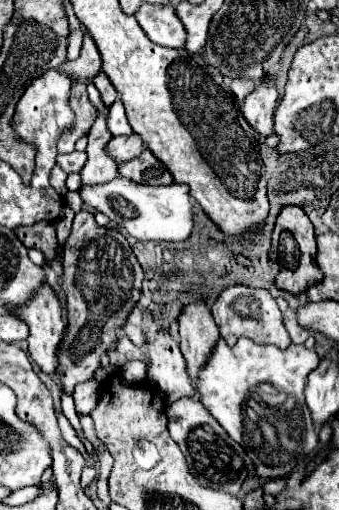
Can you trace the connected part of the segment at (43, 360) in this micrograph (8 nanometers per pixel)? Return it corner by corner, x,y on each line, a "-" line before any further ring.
46,283
42,287
42,291
38,289
38,295
34,299
30,299
26,305
22,305
18,309
18,315
28,323
30,327
30,337
28,337
28,351
30,351
30,357
36,361
36,365
40,367
42,373
46,375
54,375
56,373
56,367
58,367
58,347
66,335
66,321
62,317
62,307
60,307
60,301
56,297
56,293
50,289
50,285

